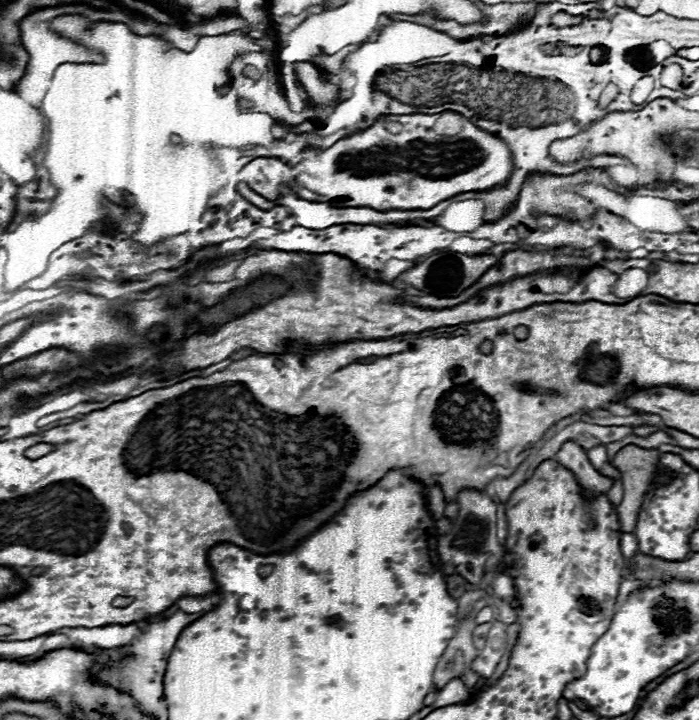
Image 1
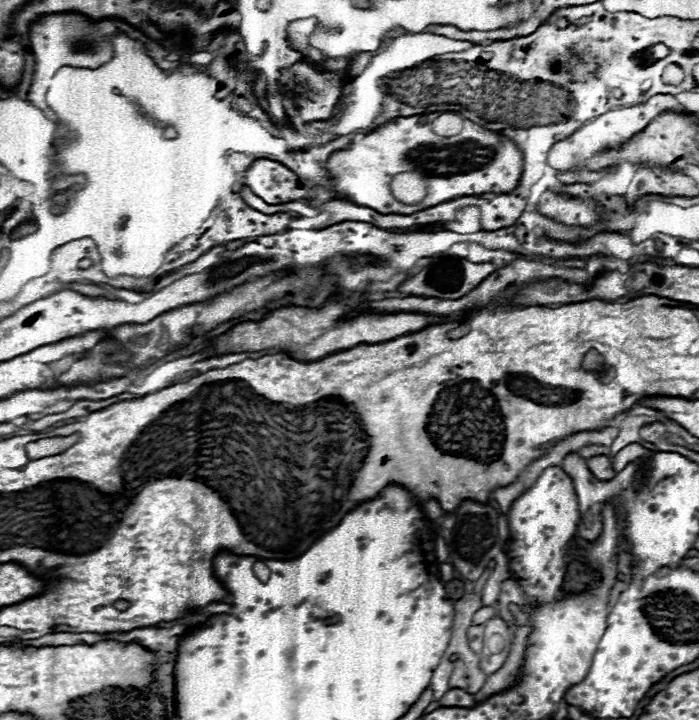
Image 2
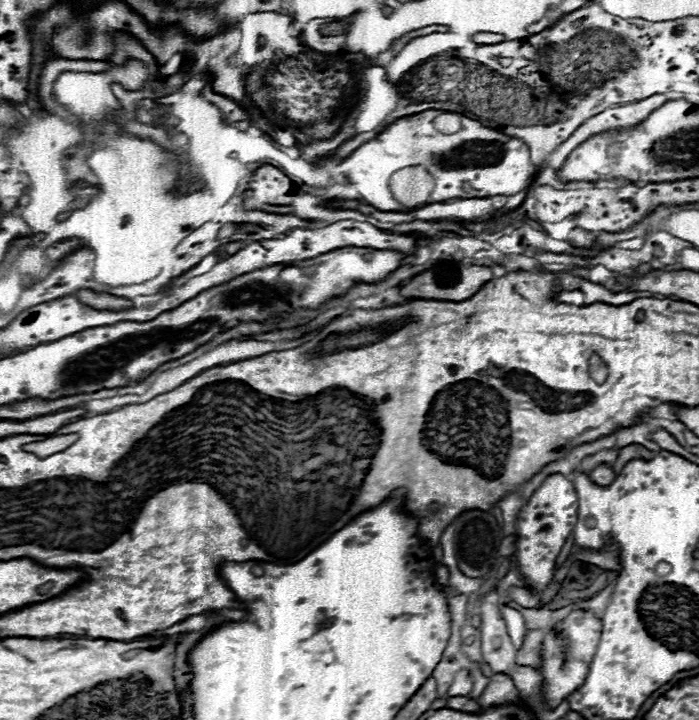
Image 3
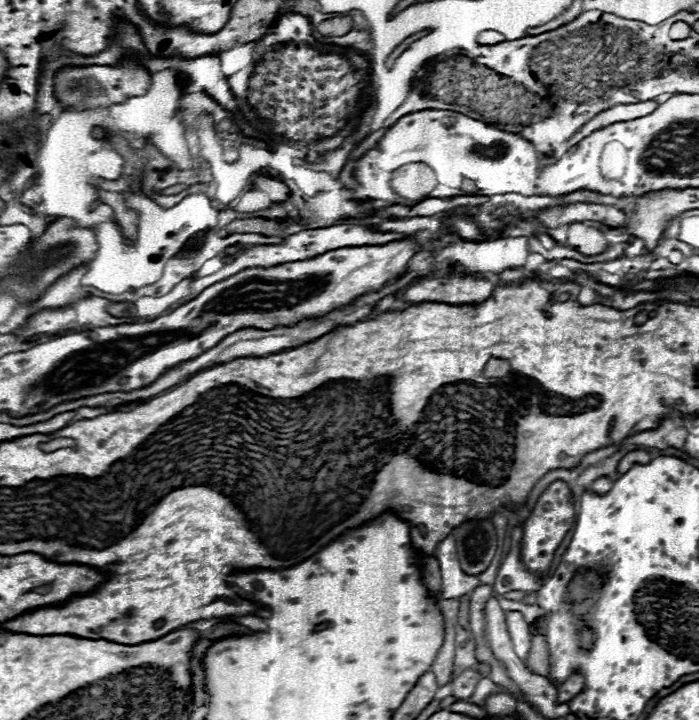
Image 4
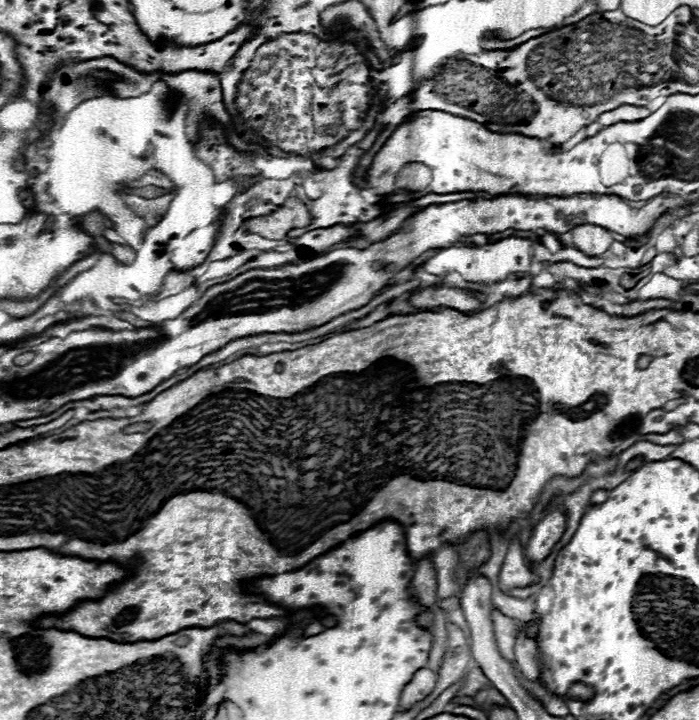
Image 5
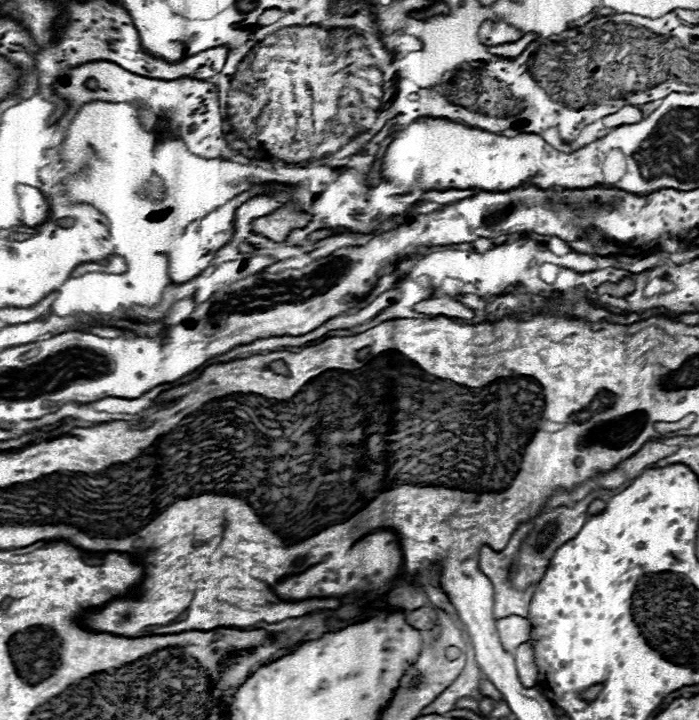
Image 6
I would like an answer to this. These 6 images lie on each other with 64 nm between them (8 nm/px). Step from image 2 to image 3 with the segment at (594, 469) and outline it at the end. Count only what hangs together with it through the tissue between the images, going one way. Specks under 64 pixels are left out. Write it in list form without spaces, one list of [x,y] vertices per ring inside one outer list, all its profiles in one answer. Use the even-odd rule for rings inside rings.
[[[598,466],[592,474],[590,474],[590,480],[594,482],[594,484],[598,484],[598,486],[610,486],[612,482],[614,482],[614,472],[612,472],[612,468],[608,468],[608,466]]]

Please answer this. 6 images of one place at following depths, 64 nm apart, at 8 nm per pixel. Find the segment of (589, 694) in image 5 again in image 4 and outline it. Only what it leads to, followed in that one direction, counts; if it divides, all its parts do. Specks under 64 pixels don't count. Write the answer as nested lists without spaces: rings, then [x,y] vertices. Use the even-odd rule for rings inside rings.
[[[580,674],[570,676],[560,688],[558,688],[558,700],[560,702],[570,702],[576,694],[580,694],[584,690],[584,678]]]

